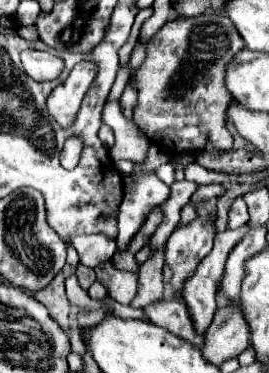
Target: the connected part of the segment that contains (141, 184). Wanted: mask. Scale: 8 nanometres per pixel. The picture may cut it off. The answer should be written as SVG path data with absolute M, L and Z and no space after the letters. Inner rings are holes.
M135 170L129 174L133 180L133 186L129 192L125 192L125 198L121 202L119 210L119 236L117 236L117 252L123 252L129 248L129 242L133 240L133 234L139 232L141 224L145 222L147 214L167 200L171 194L171 188L163 184L155 172L135 174Z

